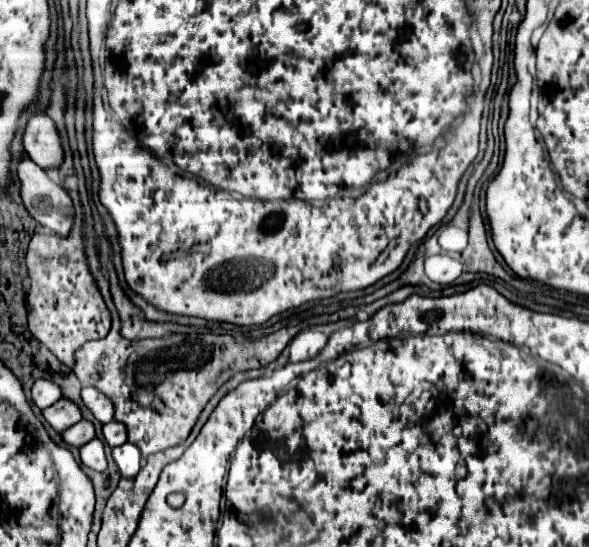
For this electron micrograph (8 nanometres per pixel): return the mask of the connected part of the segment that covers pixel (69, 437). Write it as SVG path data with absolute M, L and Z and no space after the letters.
M80 421L76 425L72 425L68 431L62 433L62 439L66 445L72 445L72 447L82 447L86 445L88 441L94 439L94 425L90 421Z

